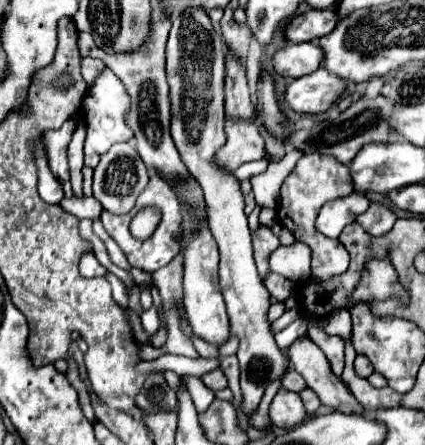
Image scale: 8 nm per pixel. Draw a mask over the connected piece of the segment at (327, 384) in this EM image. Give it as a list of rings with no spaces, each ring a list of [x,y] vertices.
[[[307,337],[297,339],[289,349],[287,355],[291,357],[291,365],[297,373],[303,375],[307,387],[311,387],[325,407],[341,413],[359,413],[363,415],[363,405],[355,401],[349,393],[347,385],[331,373],[329,361],[323,351]]]

